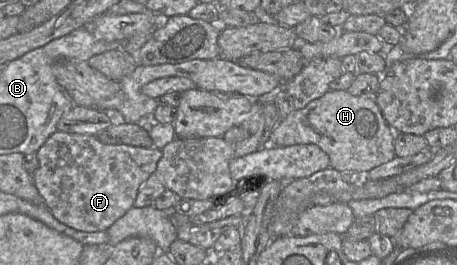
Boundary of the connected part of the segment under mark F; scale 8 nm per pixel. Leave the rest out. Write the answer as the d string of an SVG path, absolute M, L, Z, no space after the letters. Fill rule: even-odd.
M56 130L36 154L39 167L33 181L53 217L78 231L100 232L134 206L139 188L156 171L162 150L104 144L96 136Z

